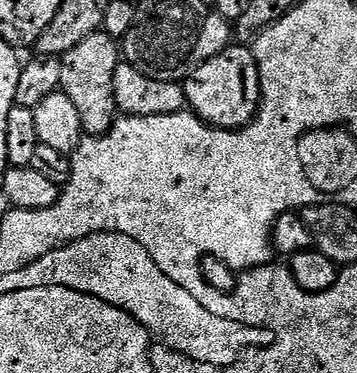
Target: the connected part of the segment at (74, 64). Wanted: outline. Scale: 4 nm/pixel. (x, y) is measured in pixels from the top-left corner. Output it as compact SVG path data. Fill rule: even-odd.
M103 30L95 31L86 41L74 45L60 59L62 81L60 91L74 101L78 117L89 136L104 135L111 129L118 118L118 108L114 97L114 73L122 61L122 51L117 40L104 34Z

